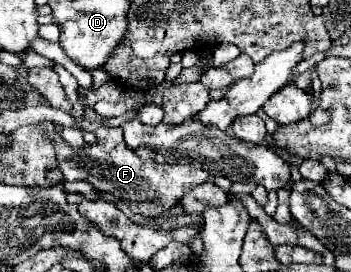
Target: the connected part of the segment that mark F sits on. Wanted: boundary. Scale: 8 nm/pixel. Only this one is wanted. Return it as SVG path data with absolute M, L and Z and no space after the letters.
M43 122L41 128L45 132L51 132L55 136L55 150L59 156L59 168L67 182L83 180L93 184L97 190L115 194L117 198L125 200L135 214L159 218L167 210L171 210L175 204L183 200L183 196L193 190L195 186L209 180L209 172L195 170L185 164L157 164L153 160L141 160L123 140L121 128L107 128L105 138L99 140L99 144L91 144L87 150L69 148L63 138L55 132L53 122Z

